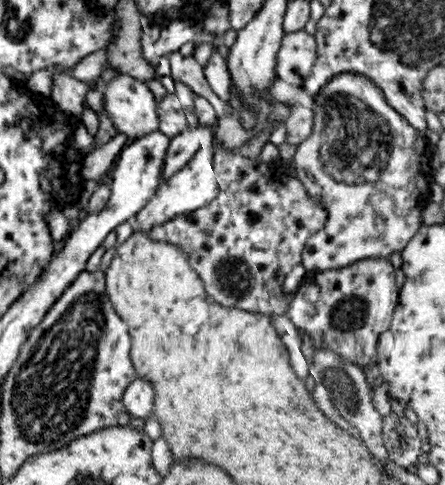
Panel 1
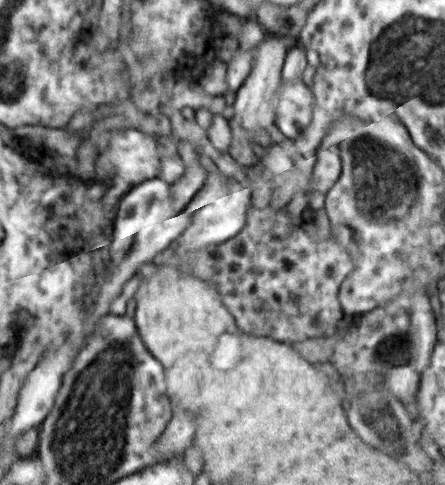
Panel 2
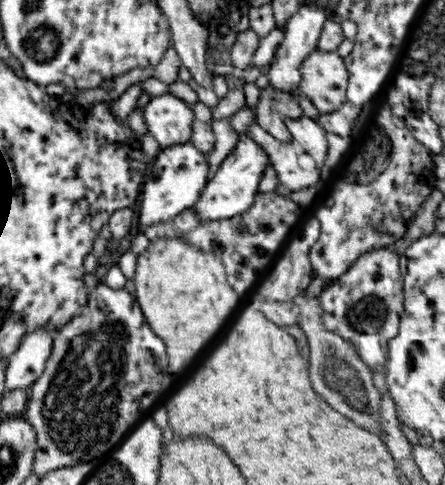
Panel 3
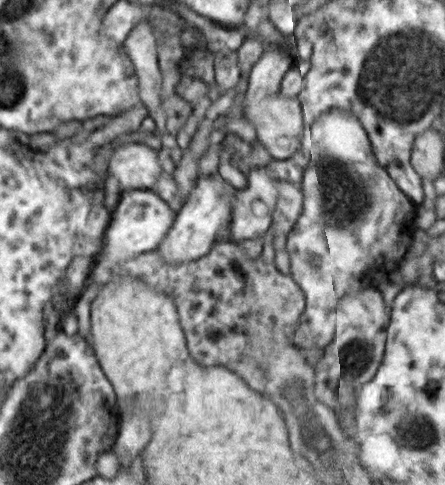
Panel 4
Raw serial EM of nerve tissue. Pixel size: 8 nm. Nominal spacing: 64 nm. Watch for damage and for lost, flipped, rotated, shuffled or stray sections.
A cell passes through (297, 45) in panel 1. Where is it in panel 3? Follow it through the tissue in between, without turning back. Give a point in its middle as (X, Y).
(323, 75)

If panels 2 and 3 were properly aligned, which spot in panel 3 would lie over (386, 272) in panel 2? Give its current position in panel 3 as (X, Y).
(355, 237)

